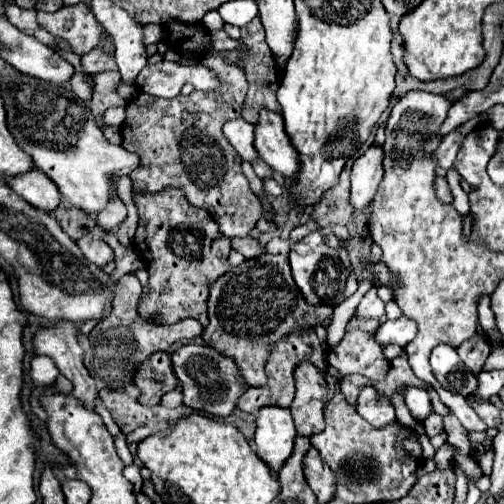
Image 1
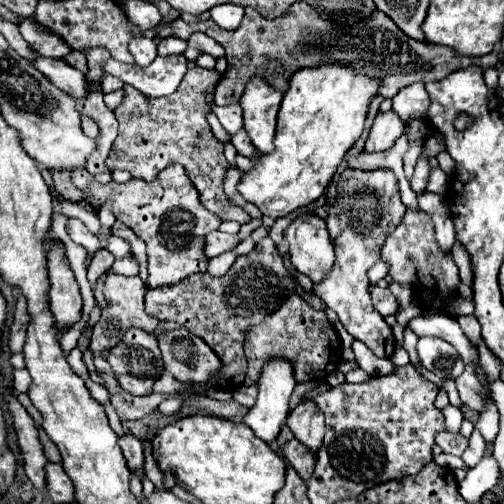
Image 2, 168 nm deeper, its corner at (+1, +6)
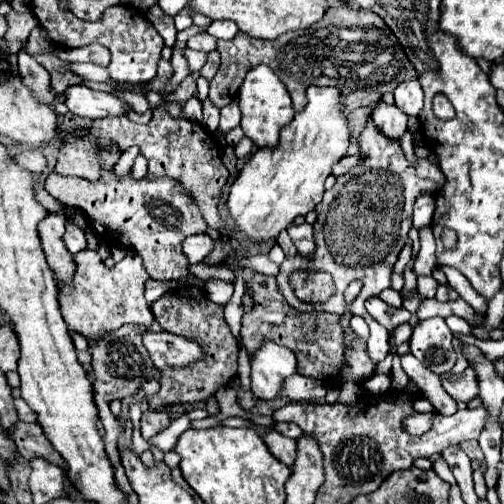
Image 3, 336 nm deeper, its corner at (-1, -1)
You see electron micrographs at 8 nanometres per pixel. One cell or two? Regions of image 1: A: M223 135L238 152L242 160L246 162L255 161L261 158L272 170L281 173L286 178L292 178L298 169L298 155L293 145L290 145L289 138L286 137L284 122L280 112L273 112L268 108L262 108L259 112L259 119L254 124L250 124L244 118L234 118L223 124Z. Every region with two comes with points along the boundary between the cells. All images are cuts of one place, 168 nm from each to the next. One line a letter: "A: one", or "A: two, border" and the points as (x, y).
A: two, border (254, 125), (253, 144), (258, 157)

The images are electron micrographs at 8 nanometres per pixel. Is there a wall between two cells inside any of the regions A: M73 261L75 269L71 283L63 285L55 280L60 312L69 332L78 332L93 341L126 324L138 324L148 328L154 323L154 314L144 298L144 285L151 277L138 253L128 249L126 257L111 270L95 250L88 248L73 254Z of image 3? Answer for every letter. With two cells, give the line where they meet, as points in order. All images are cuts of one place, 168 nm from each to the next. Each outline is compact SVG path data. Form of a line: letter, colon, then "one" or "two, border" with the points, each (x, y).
A: one

